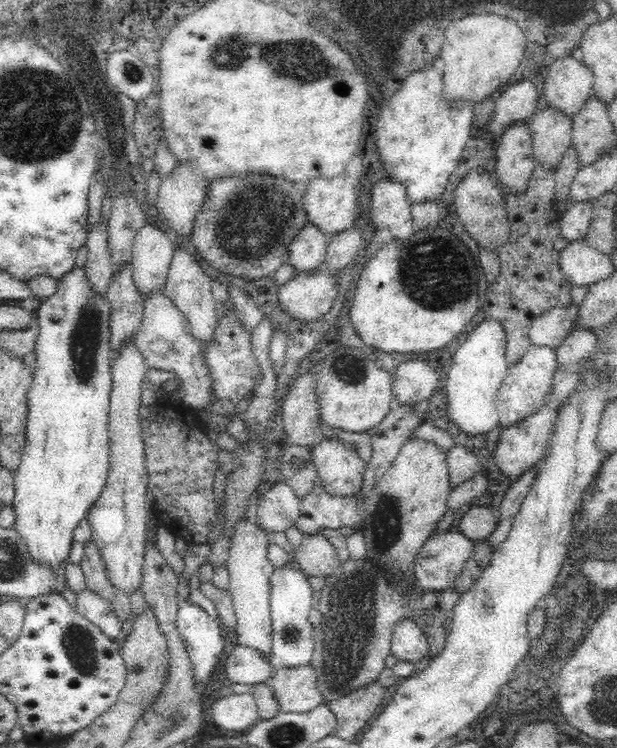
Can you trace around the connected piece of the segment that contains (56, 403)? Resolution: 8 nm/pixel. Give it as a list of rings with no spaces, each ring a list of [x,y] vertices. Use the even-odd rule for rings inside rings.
[[[74,267],[66,271],[55,282],[55,289],[51,295],[40,299],[39,307],[37,308],[38,330],[33,346],[33,352],[36,355],[36,367],[33,370],[33,379],[30,382],[30,388],[27,390],[27,431],[26,431],[26,446],[22,451],[20,466],[16,469],[14,483],[16,483],[16,498],[14,498],[14,509],[16,509],[16,524],[14,528],[22,538],[26,539],[28,547],[30,547],[30,555],[36,561],[42,561],[47,566],[52,566],[58,570],[60,560],[67,558],[68,549],[73,540],[73,530],[82,518],[85,518],[86,511],[89,506],[98,498],[102,492],[103,486],[106,484],[106,479],[109,473],[109,436],[108,436],[108,419],[109,419],[109,402],[110,394],[113,388],[112,376],[112,350],[110,348],[110,310],[112,305],[108,301],[108,297],[102,293],[98,293],[84,267]]]

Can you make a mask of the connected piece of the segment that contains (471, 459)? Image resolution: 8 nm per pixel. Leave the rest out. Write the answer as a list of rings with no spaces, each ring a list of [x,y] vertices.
[[[455,445],[446,452],[450,469],[450,488],[465,483],[485,470],[480,458],[465,445]]]

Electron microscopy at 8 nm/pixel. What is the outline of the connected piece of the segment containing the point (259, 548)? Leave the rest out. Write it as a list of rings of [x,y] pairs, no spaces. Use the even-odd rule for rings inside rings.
[[[247,520],[238,522],[232,534],[226,566],[230,572],[229,592],[233,599],[237,622],[233,642],[260,650],[268,657],[268,661],[273,661],[271,657],[273,631],[270,619],[270,576],[275,566],[266,557],[266,548],[269,543],[260,527],[255,527]]]

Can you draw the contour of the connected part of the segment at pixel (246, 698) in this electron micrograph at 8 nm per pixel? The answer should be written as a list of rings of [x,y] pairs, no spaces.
[[[230,693],[212,704],[212,718],[224,730],[244,730],[259,719],[257,703],[252,693]]]

